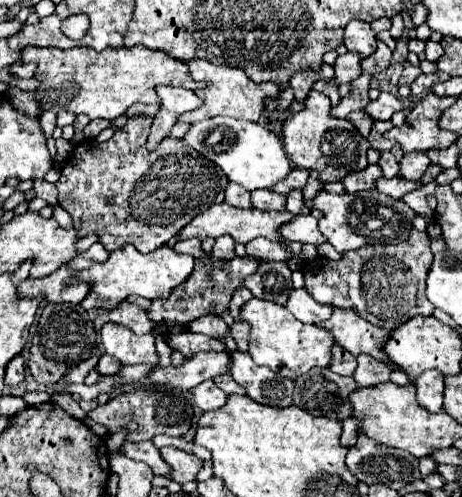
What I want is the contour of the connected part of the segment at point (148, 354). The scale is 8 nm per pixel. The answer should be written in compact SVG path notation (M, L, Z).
M105 323L101 329L101 341L105 353L115 357L121 365L157 365L159 355L155 351L153 335L137 335L123 325Z

